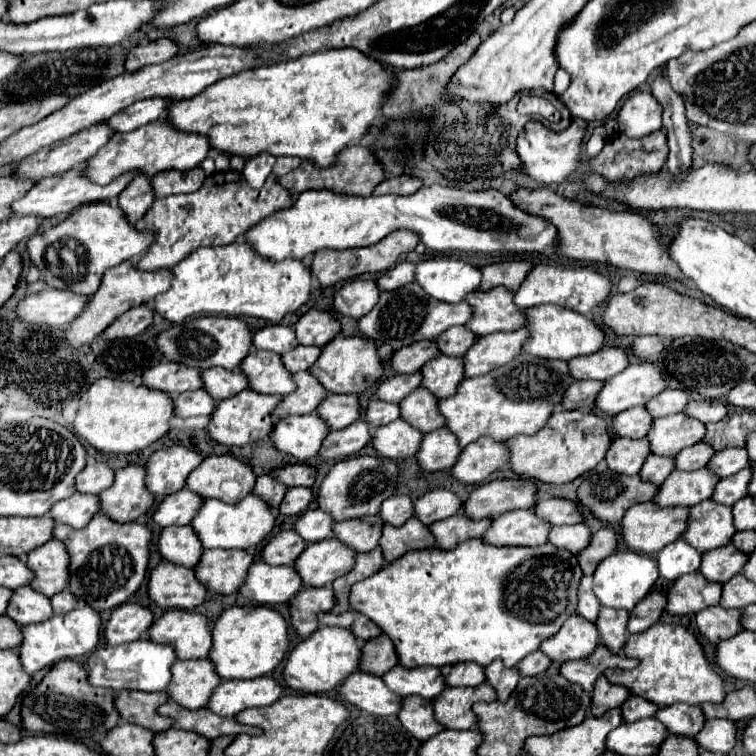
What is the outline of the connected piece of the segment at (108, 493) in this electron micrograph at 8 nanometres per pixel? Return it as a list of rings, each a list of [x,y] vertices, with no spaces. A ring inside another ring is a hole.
[[[127,466],[115,470],[113,488],[99,492],[101,512],[115,522],[133,522],[153,504],[153,494],[145,488],[145,468]]]

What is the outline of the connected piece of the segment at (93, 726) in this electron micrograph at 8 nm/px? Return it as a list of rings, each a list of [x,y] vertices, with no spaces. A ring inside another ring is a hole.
[[[73,660],[57,662],[49,674],[29,690],[21,700],[21,724],[25,730],[35,734],[55,734],[63,732],[63,738],[83,742],[95,748],[99,740],[117,726],[119,716],[113,708],[115,692],[107,688],[93,688],[85,684],[85,668]]]

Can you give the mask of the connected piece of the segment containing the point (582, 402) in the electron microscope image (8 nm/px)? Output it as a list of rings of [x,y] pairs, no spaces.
[[[575,380],[563,394],[561,408],[565,410],[583,410],[591,412],[593,410],[593,400],[597,392],[601,390],[603,382],[597,380]]]

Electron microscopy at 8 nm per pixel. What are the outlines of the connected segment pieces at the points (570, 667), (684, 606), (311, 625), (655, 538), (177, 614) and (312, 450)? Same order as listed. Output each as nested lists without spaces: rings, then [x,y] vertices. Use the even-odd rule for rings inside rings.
[[[597,646],[595,652],[583,660],[577,662],[565,662],[559,668],[559,674],[573,682],[579,684],[583,690],[591,692],[593,690],[593,680],[597,680],[597,676],[601,676],[601,672],[605,668],[635,668],[637,660],[629,660],[629,658],[621,658],[611,654],[605,646]]]
[[[699,572],[685,574],[673,582],[667,590],[667,606],[665,612],[673,616],[697,614],[699,610],[717,604],[721,598],[721,586],[705,580]]]
[[[305,588],[289,602],[289,624],[299,636],[309,636],[319,628],[317,614],[333,608],[333,592],[329,588]]]
[[[653,502],[635,504],[621,520],[621,536],[629,550],[655,556],[687,528],[689,508],[657,508]]]
[[[169,610],[157,618],[149,630],[149,640],[173,646],[177,660],[205,658],[211,644],[207,618],[189,610]]]
[[[305,414],[277,420],[269,438],[279,452],[291,454],[297,460],[309,460],[319,452],[327,432],[329,426],[319,416]]]

